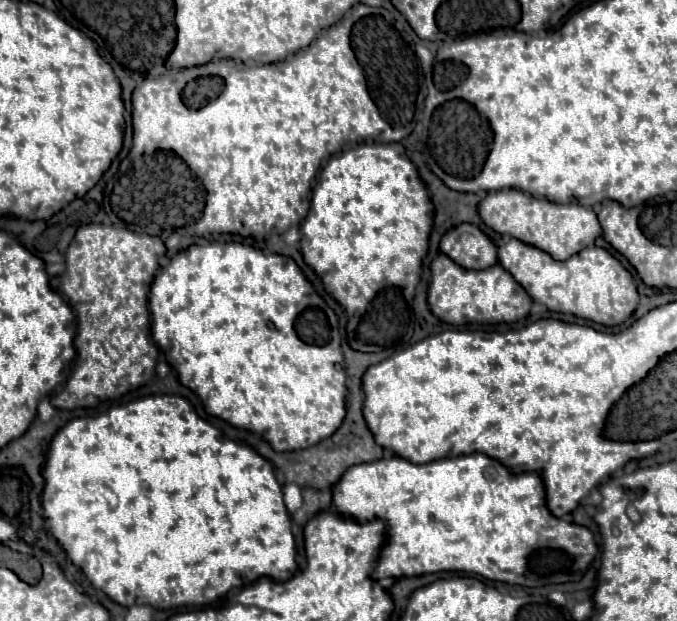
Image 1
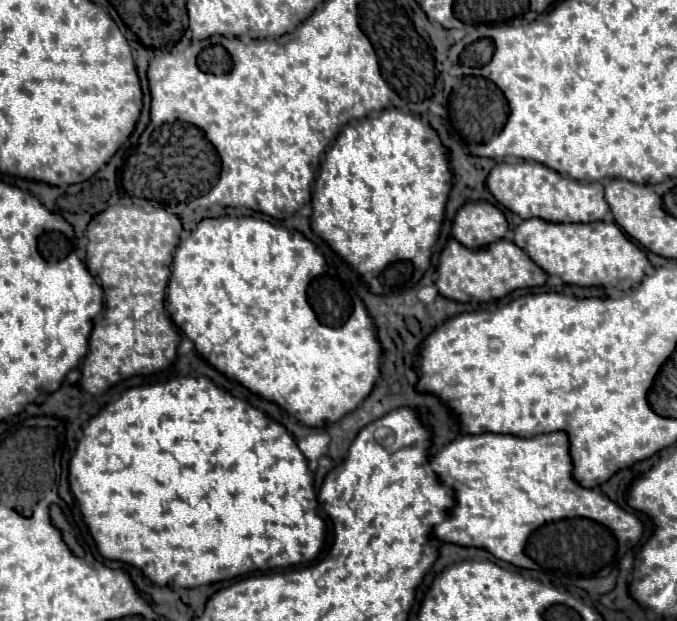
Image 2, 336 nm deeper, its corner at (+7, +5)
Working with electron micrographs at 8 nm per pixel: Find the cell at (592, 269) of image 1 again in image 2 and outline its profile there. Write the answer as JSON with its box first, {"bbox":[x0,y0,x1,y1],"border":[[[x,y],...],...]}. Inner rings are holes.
{"bbox":[514,219,648,291],"border":[[[526,219],[522,221],[514,231],[514,243],[528,253],[528,257],[548,275],[558,275],[564,283],[578,285],[578,287],[608,287],[614,285],[616,275],[616,287],[620,291],[628,291],[636,287],[642,277],[646,275],[648,259],[644,251],[640,251],[632,241],[626,239],[622,229],[616,223],[548,223],[542,219]]]}

